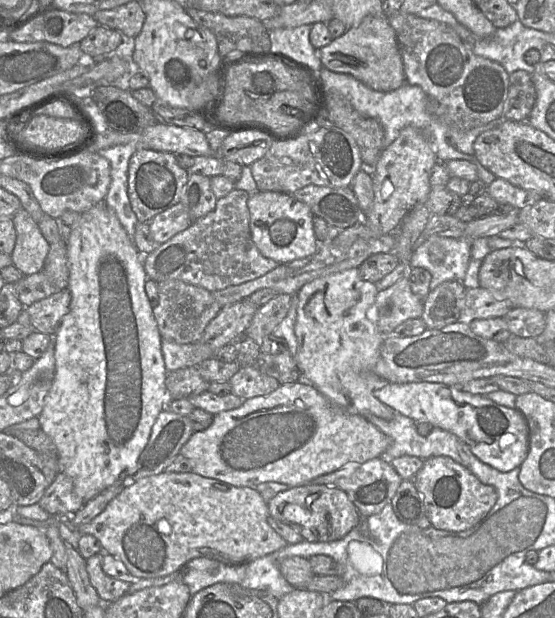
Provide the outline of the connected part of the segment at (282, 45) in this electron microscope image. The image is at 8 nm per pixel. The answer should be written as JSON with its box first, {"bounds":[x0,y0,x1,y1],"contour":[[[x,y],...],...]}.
{"bounds":[270,25,323,71],"contour":[[[311,25],[271,29],[270,38],[272,47],[297,61],[308,64],[312,69],[320,71],[323,66],[318,55],[318,50],[310,42],[310,30]]]}

